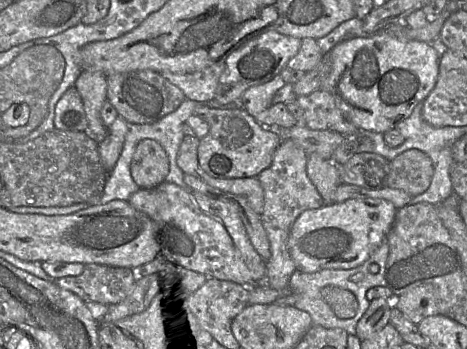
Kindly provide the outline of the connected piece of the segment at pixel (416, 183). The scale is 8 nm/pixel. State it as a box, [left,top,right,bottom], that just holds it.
[387,149,434,197]

